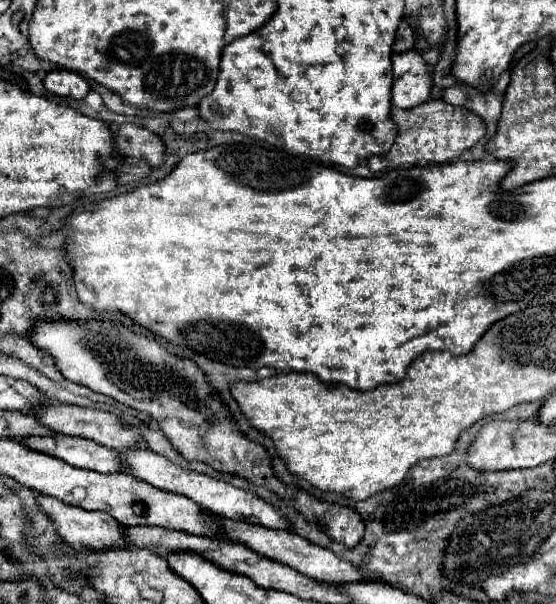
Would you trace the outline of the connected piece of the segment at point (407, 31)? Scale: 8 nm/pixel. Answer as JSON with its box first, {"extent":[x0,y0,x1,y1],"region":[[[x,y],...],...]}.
{"extent":[394,20,414,52],"region":[[[402,20],[396,42],[394,42],[394,52],[406,52],[412,48],[414,48],[414,30],[410,24],[406,24],[406,20]]]}

